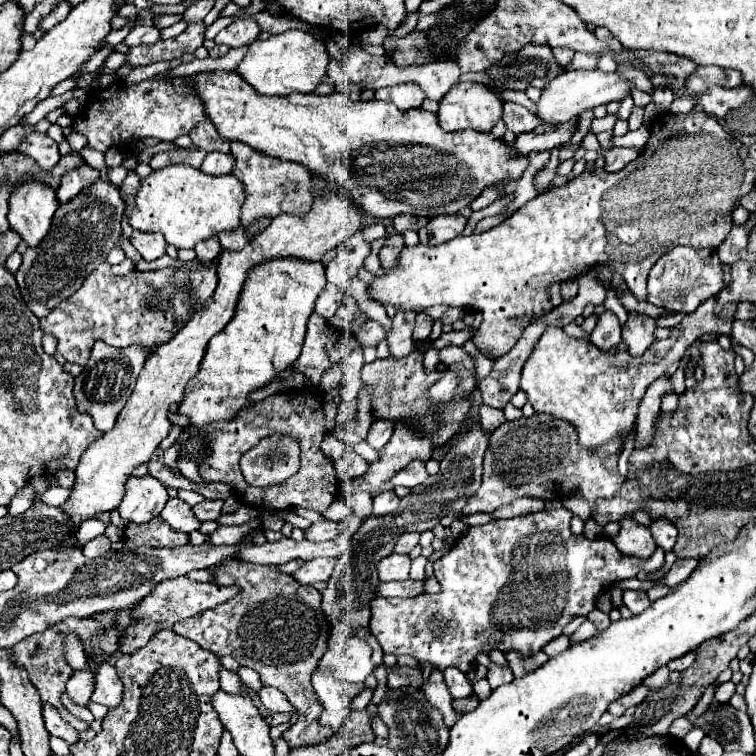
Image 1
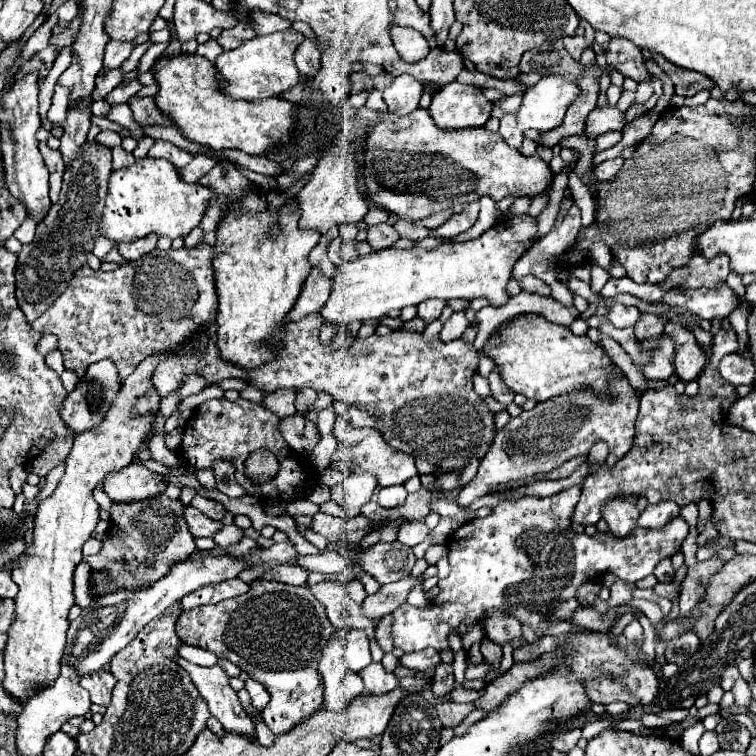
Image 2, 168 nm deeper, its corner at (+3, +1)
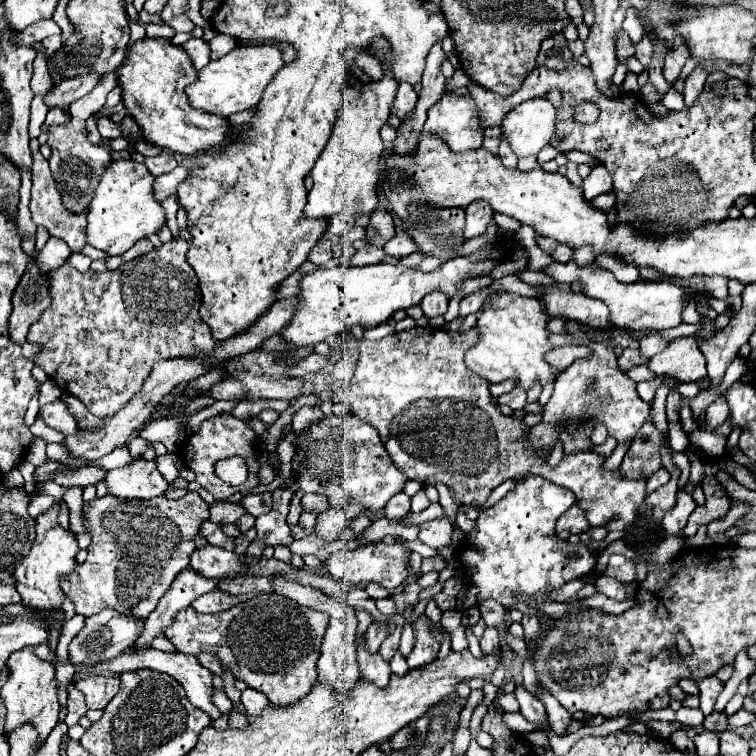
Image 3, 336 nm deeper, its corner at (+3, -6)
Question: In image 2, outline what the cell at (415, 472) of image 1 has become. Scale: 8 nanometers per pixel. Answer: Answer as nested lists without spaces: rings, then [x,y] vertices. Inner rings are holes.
[[[337,416],[336,423],[334,424],[334,435],[338,439],[338,450],[331,459],[331,467],[335,469],[342,469],[342,471],[356,471],[356,473],[362,473],[362,471],[368,471],[368,473],[374,473],[378,477],[378,485],[380,487],[390,487],[390,485],[402,485],[406,479],[418,475],[416,471],[416,465],[414,465],[414,457],[390,447],[382,433],[378,433],[376,429],[358,429],[358,427],[352,427],[350,421],[346,417]]]

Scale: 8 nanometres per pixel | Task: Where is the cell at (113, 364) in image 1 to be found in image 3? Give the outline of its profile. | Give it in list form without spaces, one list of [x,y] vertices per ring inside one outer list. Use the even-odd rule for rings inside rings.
[[[56,400],[52,404],[46,404],[40,408],[38,418],[42,418],[46,422],[46,426],[50,426],[52,430],[62,432],[64,436],[70,436],[74,432],[78,432],[78,424],[76,420],[70,416],[66,404],[62,404],[62,400]]]

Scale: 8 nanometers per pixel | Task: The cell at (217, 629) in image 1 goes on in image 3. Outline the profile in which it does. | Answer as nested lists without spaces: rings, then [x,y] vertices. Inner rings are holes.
[[[262,594],[260,598],[238,604],[220,614],[200,614],[192,606],[180,610],[164,636],[178,652],[194,654],[210,652],[230,668],[234,678],[244,680],[250,688],[268,696],[274,706],[294,704],[310,692],[318,678],[316,662],[322,638],[328,626],[328,614],[296,604],[280,594]]]

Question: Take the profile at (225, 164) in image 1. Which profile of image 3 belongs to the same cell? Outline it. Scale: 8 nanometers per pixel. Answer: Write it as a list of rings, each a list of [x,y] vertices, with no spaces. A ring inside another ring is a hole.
[[[178,166],[174,172],[156,176],[156,178],[154,178],[154,186],[152,186],[152,190],[154,190],[154,200],[156,200],[156,202],[162,202],[166,196],[176,194],[176,188],[178,188],[178,184],[180,184],[182,180],[186,180],[186,168],[182,168],[182,166]]]

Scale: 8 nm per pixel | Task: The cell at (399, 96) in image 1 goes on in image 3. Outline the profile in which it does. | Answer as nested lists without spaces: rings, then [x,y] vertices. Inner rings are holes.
[[[402,82],[398,86],[398,92],[396,92],[396,98],[394,98],[394,104],[390,106],[390,112],[402,120],[410,112],[410,108],[414,108],[416,100],[418,100],[418,94],[414,92],[414,88],[410,84]]]

